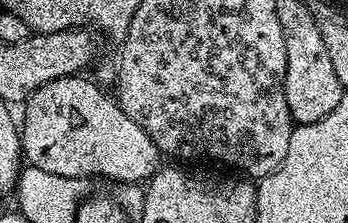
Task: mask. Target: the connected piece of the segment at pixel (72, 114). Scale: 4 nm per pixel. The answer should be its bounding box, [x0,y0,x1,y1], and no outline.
[20,75,162,185]

